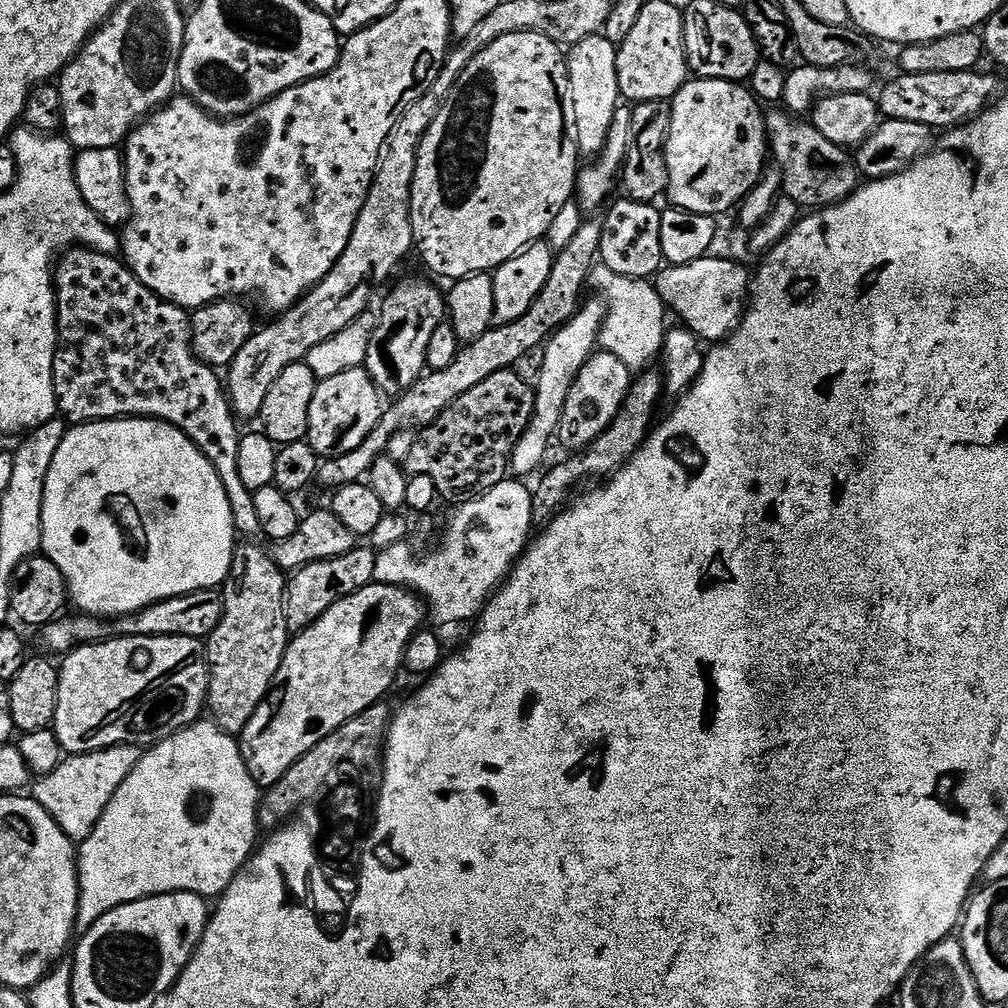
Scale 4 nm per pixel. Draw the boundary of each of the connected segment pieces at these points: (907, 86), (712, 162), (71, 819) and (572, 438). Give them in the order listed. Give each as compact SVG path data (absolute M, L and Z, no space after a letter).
M980 71L897 75L897 80L886 85L878 95L881 117L898 122L922 122L922 126L933 130L951 130L969 124L981 116L985 108L995 104L1002 92L998 77Z
M689 79L676 91L670 103L670 130L664 147L668 171L667 203L690 214L723 217L723 212L728 212L731 208L733 211L762 179L765 171L764 156L766 160L765 113L756 97L743 83L731 80Z
M123 744L77 756L69 755L60 761L53 772L39 777L31 785L30 795L43 806L46 814L50 814L50 818L54 818L54 822L58 822L60 829L72 841L82 842L90 838L106 806L110 806L110 798L114 798L114 794L118 794L118 786L130 778L130 770L138 766L141 755L141 749L134 744Z
M603 350L592 353L591 358L578 370L574 386L570 386L570 398L566 398L566 410L562 410L562 422L558 433L559 443L564 443L569 453L576 454L589 448L592 443L614 422L618 410L624 404L628 387L634 379L633 373L614 354Z

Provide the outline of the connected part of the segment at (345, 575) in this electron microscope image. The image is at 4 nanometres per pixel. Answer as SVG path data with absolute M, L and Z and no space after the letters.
M357 546L338 558L302 566L298 571L291 573L287 577L284 589L284 613L289 633L306 630L314 622L318 622L318 618L322 618L322 614L326 614L326 610L334 606L334 602L342 602L342 598L353 596L358 590L373 583L375 565L376 552Z

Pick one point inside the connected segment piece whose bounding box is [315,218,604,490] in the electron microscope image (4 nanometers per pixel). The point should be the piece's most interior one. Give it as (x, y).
(498, 350)

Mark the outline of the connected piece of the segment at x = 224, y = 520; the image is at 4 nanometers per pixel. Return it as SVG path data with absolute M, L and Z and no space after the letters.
M147 418L95 420L93 424L77 424L69 427L67 434L62 438L62 446L58 446L58 454L54 454L54 462L50 462L50 474L46 474L46 490L44 491L44 501L42 502L42 552L43 555L48 557L50 562L54 562L54 566L58 566L58 570L62 570L64 581L68 587L68 599L71 607L74 606L77 608L75 609L77 613L97 618L109 618L108 616L112 616L111 618L121 618L141 612L144 608L159 603L160 600L169 600L175 596L185 596L191 592L206 592L219 589L228 576L228 571L232 565L232 555L236 553L237 547L238 533L234 526L234 518L230 514L230 498L226 498L226 490L222 486L222 482L218 478L214 466L210 466L210 462L202 454L202 450L198 450L198 446L194 446L194 442L190 442L190 438L186 438L186 434L182 434L182 430L178 430L173 424Z

